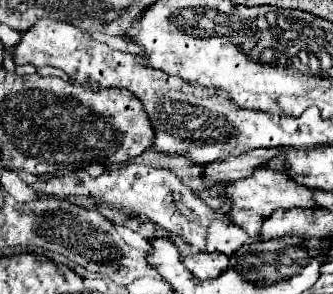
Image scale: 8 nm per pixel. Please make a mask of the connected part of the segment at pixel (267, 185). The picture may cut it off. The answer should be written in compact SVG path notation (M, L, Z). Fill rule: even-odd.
M257 168L251 176L235 180L221 188L219 192L221 204L231 204L231 210L227 216L233 224L243 228L251 238L257 236L257 230L261 230L261 222L277 208L293 208L293 206L317 206L311 198L311 190L293 182L291 178L285 178L285 174L273 174L273 170Z

